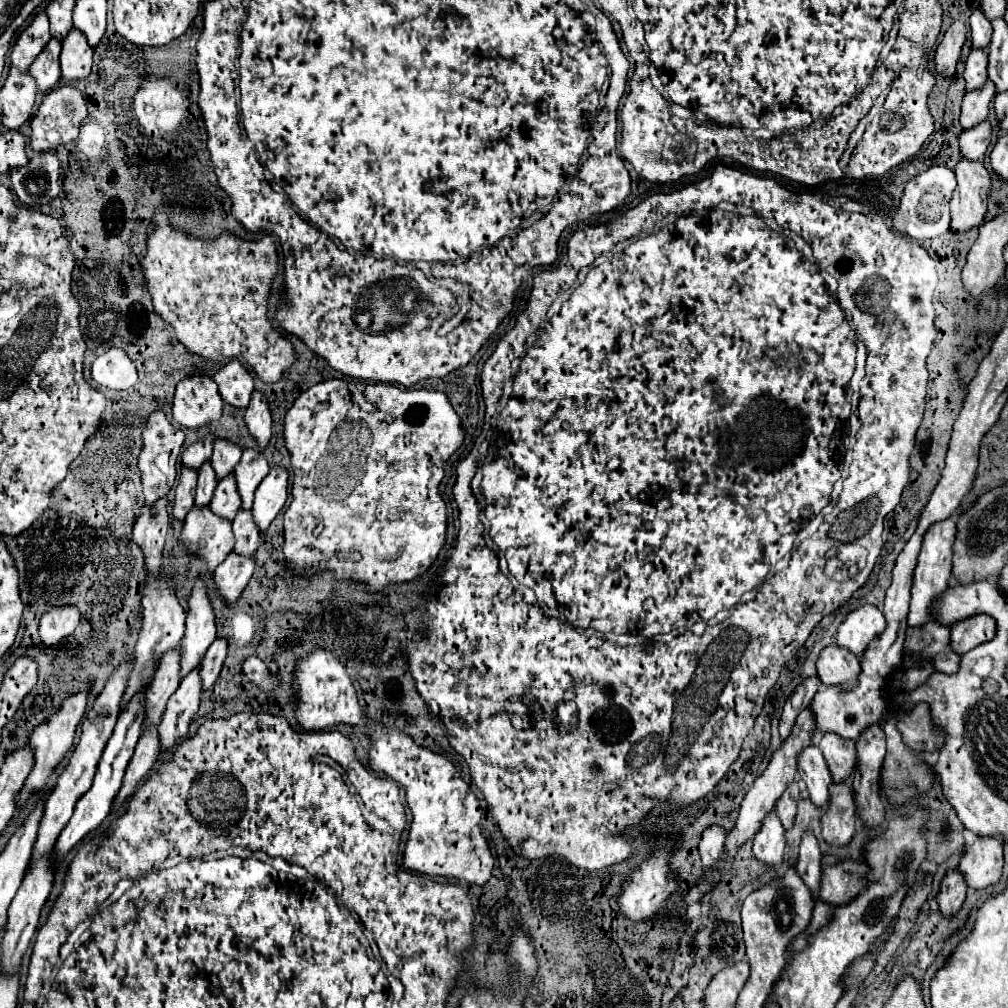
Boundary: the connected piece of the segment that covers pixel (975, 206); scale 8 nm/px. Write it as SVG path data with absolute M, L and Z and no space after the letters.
M960 158L956 164L956 180L958 186L950 200L950 230L952 232L968 232L974 226L984 222L986 202L990 194L990 174L980 162L970 162Z

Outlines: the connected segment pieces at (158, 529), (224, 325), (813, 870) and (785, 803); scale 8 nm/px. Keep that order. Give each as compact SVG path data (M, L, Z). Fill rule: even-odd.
M166 498L158 500L152 508L142 508L134 524L134 542L142 548L146 570L150 574L160 574L168 526L170 516L166 512Z
M154 210L154 218L148 228L146 256L140 260L140 270L152 296L154 312L174 328L178 342L188 352L212 362L242 360L266 384L280 382L284 378L284 370L298 360L292 342L286 340L268 320L268 298L272 292L272 280L278 274L278 252L270 236L262 236L260 240L242 240L234 234L222 234L214 242L200 240L192 234L184 234L184 230L172 228L168 216Z
M806 832L800 844L800 856L798 856L798 864L796 870L800 874L800 878L804 880L804 884L810 888L812 898L816 900L816 886L820 886L820 848L818 848L818 840L812 832Z
M796 782L790 784L786 788L786 792L780 796L780 800L776 802L776 814L782 822L782 826L786 830L790 830L794 826L794 818L796 818L796 806L798 806L798 798L800 798L800 792L798 792L798 786Z

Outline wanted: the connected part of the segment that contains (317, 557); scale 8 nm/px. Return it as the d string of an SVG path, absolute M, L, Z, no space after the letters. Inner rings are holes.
M334 378L334 380L326 380L326 382L320 382L320 384L312 386L312 388L306 390L306 392L302 392L300 398L294 402L294 406L286 412L286 418L284 418L284 442L286 442L286 448L288 448L288 452L290 452L290 462L292 462L292 472L294 472L294 484L292 484L292 498L294 498L294 500L292 500L292 504L288 506L288 510L284 512L284 548L282 548L282 550L284 550L286 562L288 562L288 570L294 572L294 568L298 568L298 574L304 574L304 556L310 556L310 574L332 572L332 574L334 574L338 580L342 580L342 582L362 584L364 590L366 590L368 594L376 594L376 592L382 592L382 590L384 590L386 586L390 586L390 584L410 582L410 580L422 576L422 574L432 566L432 562L436 560L438 552L440 552L440 550L444 548L444 544L446 544L448 510L446 510L446 502L444 502L442 496L440 496L440 482L444 480L444 464L446 464L446 460L448 460L448 458L462 446L464 438L466 438L466 430L464 430L464 426L462 426L462 420L460 420L460 416L456 414L456 410L452 408L448 396L442 394L442 392L428 392L428 390L398 390L398 394L390 394L386 414L382 414L382 412L364 412L364 410L352 400L352 394L350 394L350 390L348 390L348 382L346 382L346 380L338 380L338 378Z

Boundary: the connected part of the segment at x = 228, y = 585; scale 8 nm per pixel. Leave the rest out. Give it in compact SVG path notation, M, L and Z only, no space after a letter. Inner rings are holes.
M234 552L214 570L214 584L226 604L236 602L254 572L254 558L242 558Z

